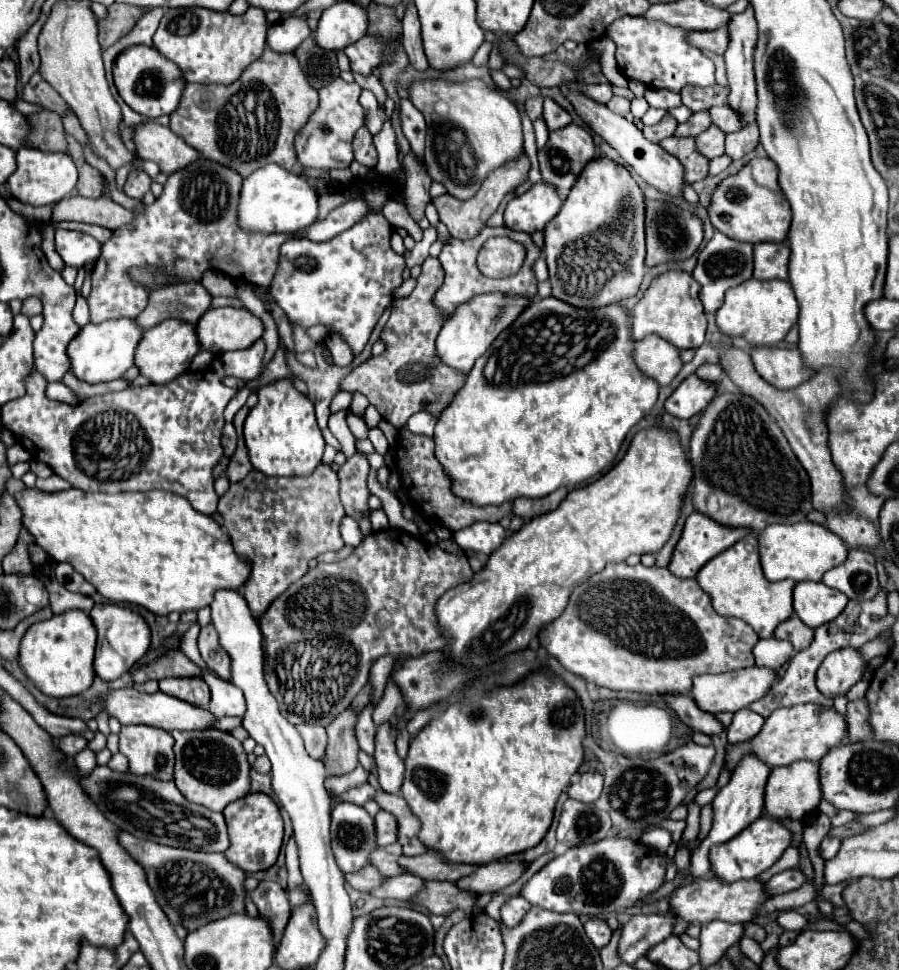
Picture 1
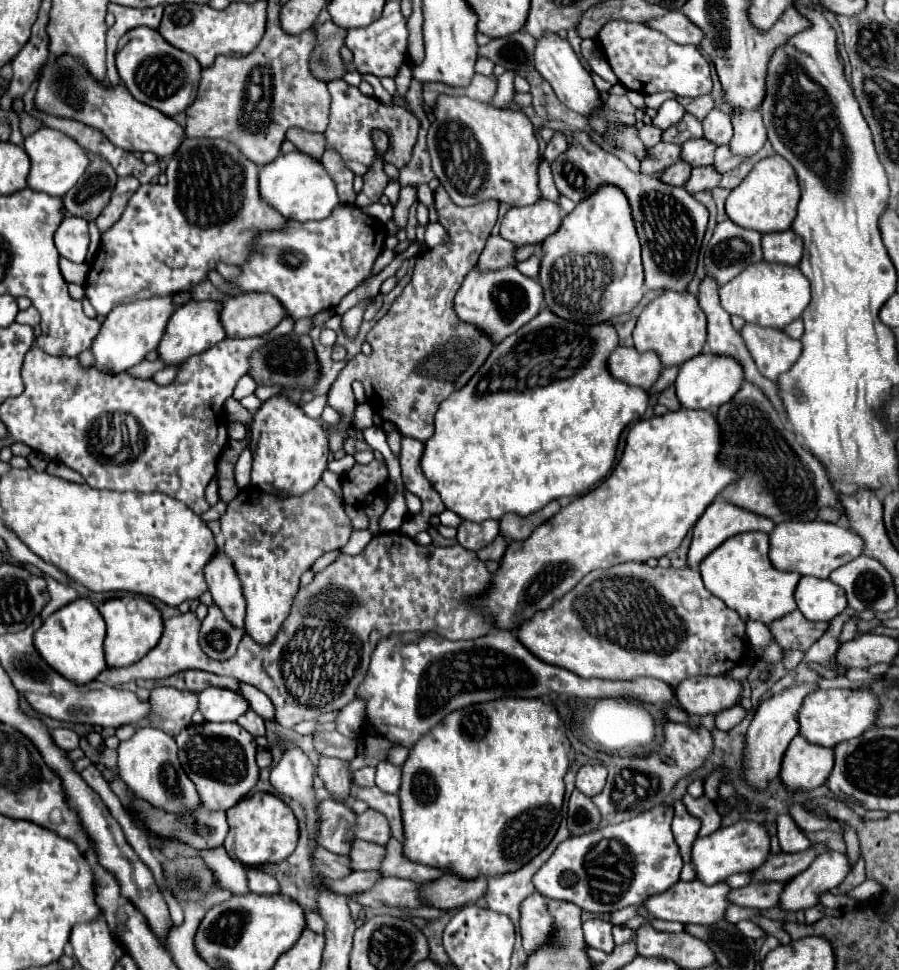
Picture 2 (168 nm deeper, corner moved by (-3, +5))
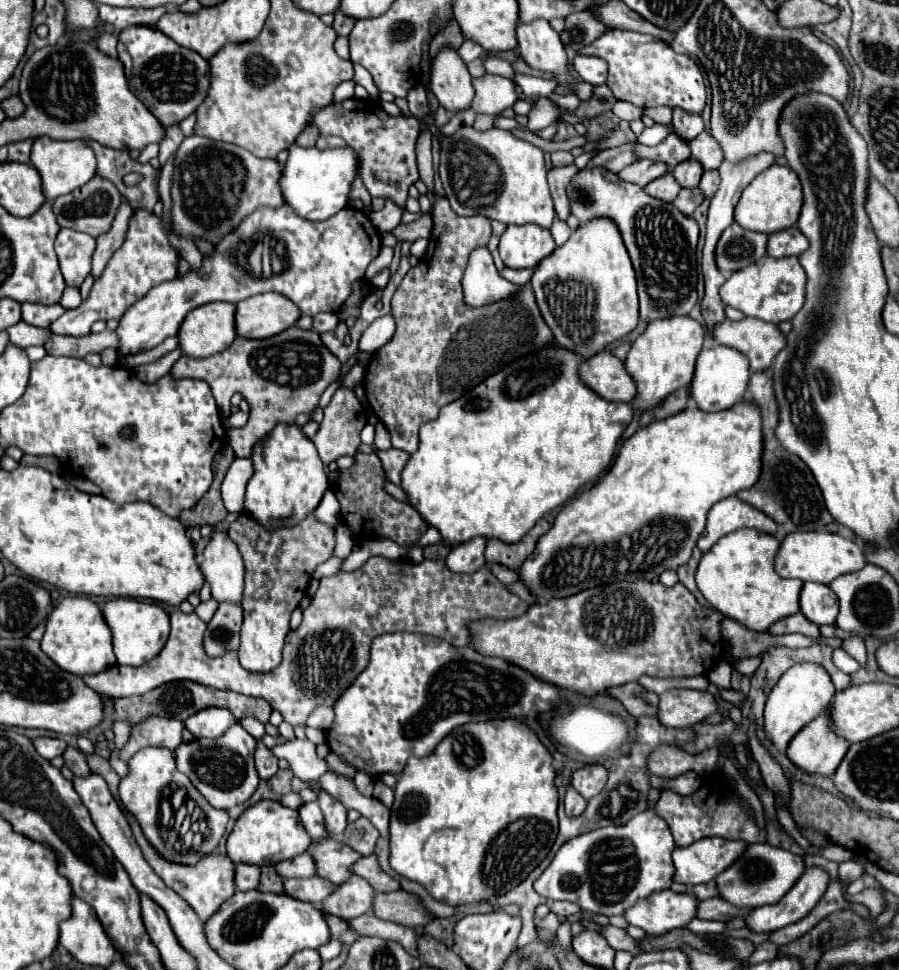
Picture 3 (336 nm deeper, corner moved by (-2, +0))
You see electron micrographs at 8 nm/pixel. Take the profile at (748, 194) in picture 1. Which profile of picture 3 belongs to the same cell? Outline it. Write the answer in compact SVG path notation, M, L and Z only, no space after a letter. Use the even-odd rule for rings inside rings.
M771 165L763 173L759 173L743 191L737 207L735 207L735 223L747 231L757 233L777 233L797 223L799 209L803 203L803 193L799 185L799 177L791 167Z

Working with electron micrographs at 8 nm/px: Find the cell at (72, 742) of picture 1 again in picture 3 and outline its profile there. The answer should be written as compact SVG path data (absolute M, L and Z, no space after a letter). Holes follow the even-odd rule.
M37 737L37 739L33 739L33 745L35 745L37 753L49 761L53 757L63 755L63 751L67 749L67 743L63 739L57 739L57 737Z

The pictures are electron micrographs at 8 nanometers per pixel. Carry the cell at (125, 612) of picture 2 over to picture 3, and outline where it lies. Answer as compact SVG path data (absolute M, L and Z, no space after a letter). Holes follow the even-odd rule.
M111 599L103 607L103 617L113 633L113 651L117 663L121 665L139 667L151 661L165 647L165 641L169 637L169 615L157 605L139 603L135 599Z

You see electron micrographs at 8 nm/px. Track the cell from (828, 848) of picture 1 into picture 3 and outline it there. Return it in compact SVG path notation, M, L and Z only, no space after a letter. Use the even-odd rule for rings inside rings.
M755 843L749 845L745 855L741 855L733 867L725 869L715 881L719 887L719 893L723 899L737 907L761 907L777 903L803 875L805 861L801 855L795 855L791 851L771 847L769 843Z

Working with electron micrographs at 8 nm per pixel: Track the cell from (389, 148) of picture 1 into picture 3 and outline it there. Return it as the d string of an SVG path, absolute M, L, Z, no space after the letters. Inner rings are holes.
M355 65L355 77L353 77L353 81L355 81L357 85L363 85L373 101L379 99L379 89L377 89L377 85L373 83L373 77L371 77L371 73L369 73L365 67Z

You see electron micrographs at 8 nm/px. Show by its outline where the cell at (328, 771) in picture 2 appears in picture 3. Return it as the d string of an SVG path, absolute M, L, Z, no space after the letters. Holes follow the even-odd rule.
M319 791L319 799L317 799L323 815L325 815L325 827L329 829L331 837L339 837L345 827L347 827L347 809L341 801L337 801L335 797L331 797L327 791Z

